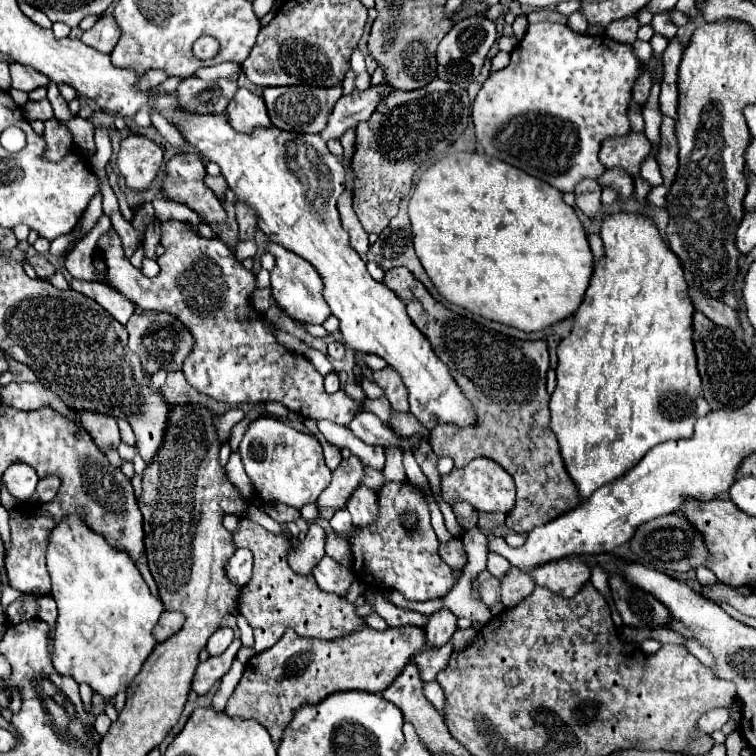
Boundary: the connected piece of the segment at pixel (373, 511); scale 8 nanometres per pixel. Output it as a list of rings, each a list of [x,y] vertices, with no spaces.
[[[362,484],[360,490],[356,490],[352,494],[352,498],[348,500],[346,508],[352,514],[354,526],[358,526],[358,528],[370,526],[370,522],[374,522],[378,518],[378,496],[376,496],[376,492],[372,492],[370,488],[366,488]]]

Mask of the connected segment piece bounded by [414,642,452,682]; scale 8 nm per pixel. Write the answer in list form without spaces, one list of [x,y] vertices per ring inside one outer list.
[[[448,642],[446,646],[440,648],[424,648],[414,656],[416,666],[422,672],[422,680],[430,682],[436,678],[436,674],[442,670],[442,666],[448,664],[448,658],[452,654],[452,644]]]

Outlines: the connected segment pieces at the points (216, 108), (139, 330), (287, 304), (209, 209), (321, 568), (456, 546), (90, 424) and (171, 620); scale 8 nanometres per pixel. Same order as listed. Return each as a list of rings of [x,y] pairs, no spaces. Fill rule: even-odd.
[[[188,78],[176,90],[176,94],[182,108],[196,114],[208,114],[208,112],[224,112],[236,90],[238,90],[236,80],[216,78],[204,82],[200,78]]]
[[[144,310],[142,314],[134,314],[128,320],[126,330],[128,330],[128,346],[140,358],[140,362],[148,374],[156,374],[162,368],[166,372],[182,370],[184,360],[188,358],[188,354],[192,352],[192,346],[194,346],[194,338],[192,338],[192,332],[188,330],[188,326],[182,326],[182,322],[168,312]]]
[[[276,242],[266,244],[266,252],[270,252],[276,258],[276,266],[272,270],[272,296],[276,304],[294,320],[306,322],[306,324],[321,325],[331,316],[331,310],[322,296],[322,278],[316,272],[316,268],[310,266],[304,258],[298,254],[282,248]]]
[[[176,154],[168,164],[166,164],[166,180],[164,180],[164,192],[170,196],[170,200],[176,200],[176,202],[182,202],[186,204],[188,208],[196,210],[200,214],[200,218],[204,222],[222,222],[226,212],[220,204],[220,200],[214,196],[214,192],[204,186],[202,178],[206,176],[206,170],[204,170],[204,164],[200,160],[200,154]]]
[[[324,556],[316,564],[316,568],[312,570],[312,574],[314,574],[316,584],[320,586],[320,590],[336,594],[336,596],[342,596],[342,598],[346,598],[346,594],[350,592],[352,582],[356,580],[356,576],[348,568],[340,566],[330,556]]]
[[[452,538],[450,542],[440,542],[438,554],[448,566],[452,566],[456,570],[462,570],[466,566],[466,562],[468,562],[466,550],[464,550],[464,544],[462,544],[460,538]]]
[[[82,410],[80,412],[80,422],[84,424],[84,428],[88,428],[88,432],[92,434],[92,438],[94,438],[94,442],[96,442],[96,446],[100,450],[116,448],[120,444],[118,424],[116,424],[116,420],[112,416]]]
[[[166,610],[166,612],[162,614],[162,618],[158,620],[156,628],[154,628],[154,636],[158,638],[158,642],[162,642],[162,640],[170,638],[172,634],[176,634],[176,632],[182,628],[182,624],[184,624],[184,614]]]

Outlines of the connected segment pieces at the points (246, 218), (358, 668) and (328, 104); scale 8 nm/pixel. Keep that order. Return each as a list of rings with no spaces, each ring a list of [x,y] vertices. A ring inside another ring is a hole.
[[[236,204],[236,220],[239,224],[239,242],[253,239],[254,232],[258,228],[253,210],[246,204]]]
[[[364,626],[356,634],[330,642],[300,638],[294,630],[286,630],[270,650],[248,660],[240,684],[228,698],[226,714],[244,720],[254,718],[278,744],[300,706],[318,704],[326,696],[344,690],[382,692],[420,648],[424,648],[424,630],[418,626],[398,626],[382,632]]]
[[[286,86],[286,88],[264,88],[264,102],[268,116],[276,128],[288,132],[310,132],[318,134],[328,124],[334,102],[342,96],[342,86],[320,88],[320,86]]]

